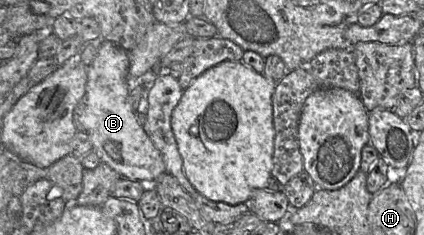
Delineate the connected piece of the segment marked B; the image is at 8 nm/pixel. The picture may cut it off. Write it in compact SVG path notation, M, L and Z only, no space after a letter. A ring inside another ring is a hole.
M103 40L93 62L87 67L87 82L84 96L85 109L81 115L81 123L85 127L94 150L100 161L117 172L120 177L140 181L144 184L153 183L157 177L166 172L161 153L144 131L138 121L129 100L129 55L124 49L110 41Z

